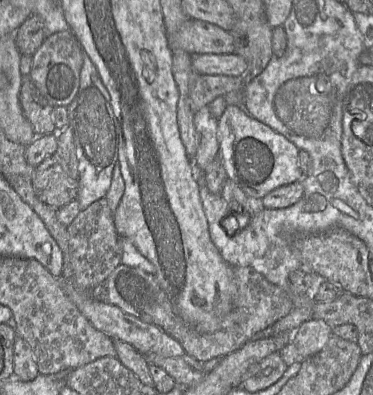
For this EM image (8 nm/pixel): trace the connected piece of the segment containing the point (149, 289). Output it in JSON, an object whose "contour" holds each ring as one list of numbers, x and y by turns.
{"contour":[[120,264,112,271,105,281,108,289,107,302,145,323,156,325,177,340,186,354,197,361,206,362,213,358,223,358,240,349,247,342,254,340,253,337,258,333,294,309,290,295,253,268,233,267,233,275,237,285,236,306,225,318,225,328,213,333,199,333,188,326,174,310,154,274,139,268]]}

